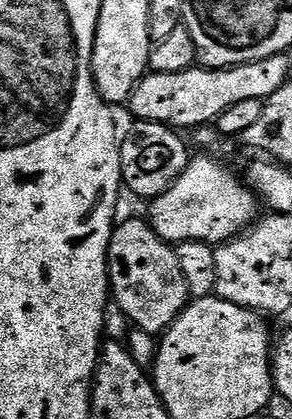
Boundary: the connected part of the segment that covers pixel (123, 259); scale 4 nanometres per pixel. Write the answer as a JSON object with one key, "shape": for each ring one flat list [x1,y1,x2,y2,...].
{"shape":[[128,218,113,229,108,245,110,298,122,308,129,323,153,336,163,335,190,301,175,249,154,232,151,221]]}

